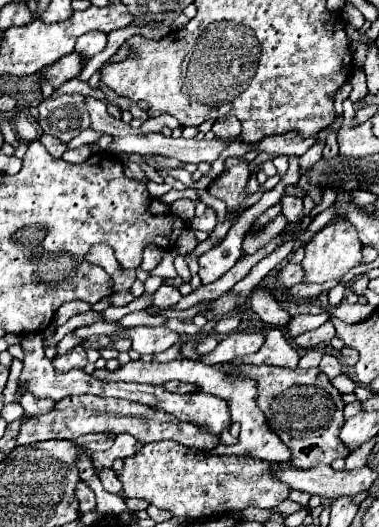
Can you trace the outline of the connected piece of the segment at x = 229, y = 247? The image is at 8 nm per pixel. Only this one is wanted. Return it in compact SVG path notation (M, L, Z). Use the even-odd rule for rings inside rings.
M290 158L290 168L288 168L288 174L276 184L274 190L270 192L264 192L260 202L254 204L252 208L248 208L240 220L230 228L230 232L226 234L226 238L222 240L220 246L204 252L198 262L200 262L200 278L202 278L202 284L210 284L214 280L218 280L224 272L228 272L240 258L242 258L242 242L244 242L244 236L248 234L248 230L252 228L252 222L266 210L270 208L272 204L276 204L284 192L284 186L286 184L294 184L298 182L298 158Z

